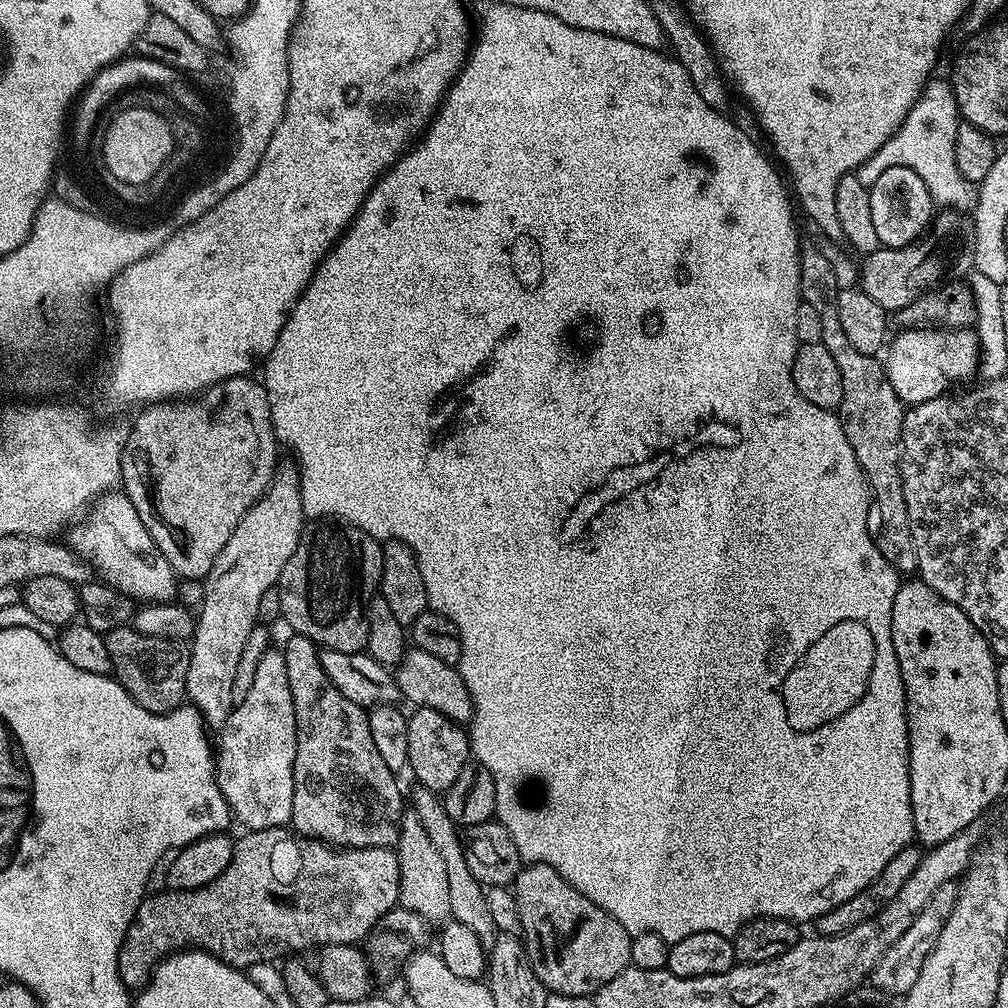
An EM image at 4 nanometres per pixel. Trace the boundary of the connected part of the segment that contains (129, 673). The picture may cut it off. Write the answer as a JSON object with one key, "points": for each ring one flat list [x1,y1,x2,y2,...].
{"points":[[132,626,110,630,104,641,115,679,132,695,134,702,138,702,138,706,151,712,172,712,185,703,189,653,185,649,183,652,177,641,147,636]]}

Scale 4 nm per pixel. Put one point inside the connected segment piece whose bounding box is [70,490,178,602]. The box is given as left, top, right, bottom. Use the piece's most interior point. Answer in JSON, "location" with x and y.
{"location":[114,543]}

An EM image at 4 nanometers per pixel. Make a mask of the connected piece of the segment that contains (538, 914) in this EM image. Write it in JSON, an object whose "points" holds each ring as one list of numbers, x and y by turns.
{"points":[[545,864,521,867,514,881,522,943,548,992,592,996,632,963,632,937,586,894,574,890,558,870]]}

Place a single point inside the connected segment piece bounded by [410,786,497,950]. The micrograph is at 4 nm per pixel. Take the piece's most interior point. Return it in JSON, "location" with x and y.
{"location":[467,902]}

